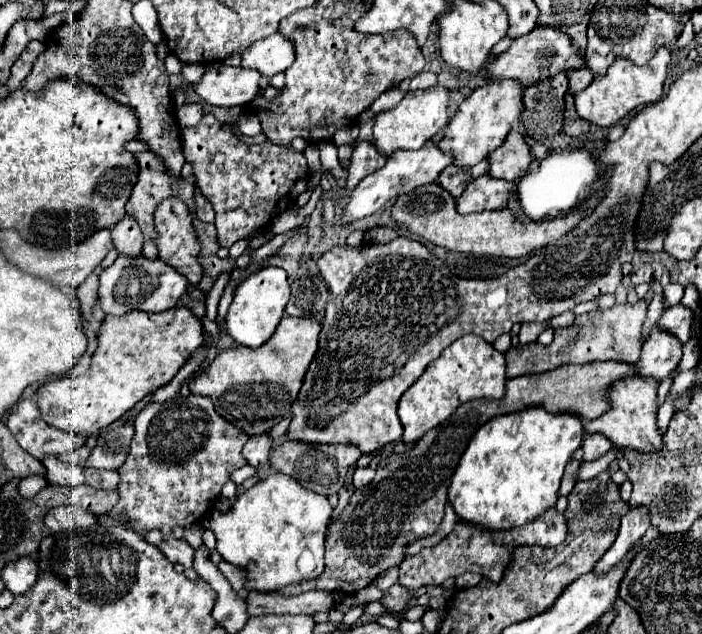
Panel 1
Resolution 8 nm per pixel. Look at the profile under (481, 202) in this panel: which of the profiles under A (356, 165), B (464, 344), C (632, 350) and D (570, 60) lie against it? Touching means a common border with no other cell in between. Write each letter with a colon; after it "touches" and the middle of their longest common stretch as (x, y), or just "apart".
A: apart
B: apart
C: apart
D: apart

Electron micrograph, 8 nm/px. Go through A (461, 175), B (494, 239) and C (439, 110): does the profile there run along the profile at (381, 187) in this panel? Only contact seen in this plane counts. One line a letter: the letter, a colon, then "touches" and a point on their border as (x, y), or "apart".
A: touches (442, 171)
B: touches (412, 190)
C: touches (415, 148)

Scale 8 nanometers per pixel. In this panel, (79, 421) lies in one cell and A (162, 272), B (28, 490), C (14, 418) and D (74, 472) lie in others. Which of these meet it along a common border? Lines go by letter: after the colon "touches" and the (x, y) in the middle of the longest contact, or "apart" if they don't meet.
A: touches (143, 311)
B: apart
C: touches (55, 426)
D: apart

